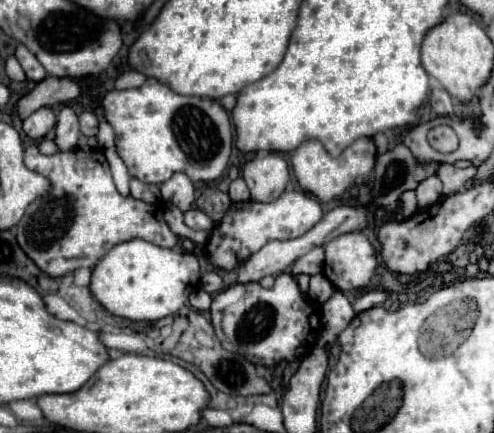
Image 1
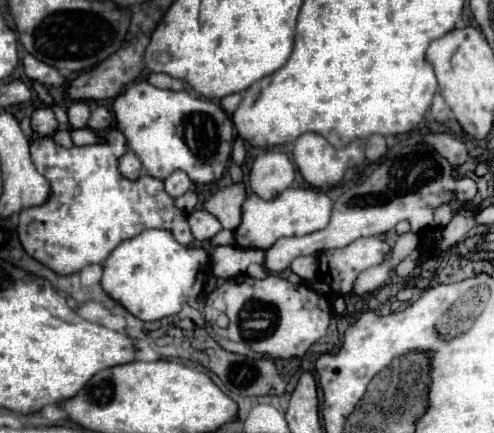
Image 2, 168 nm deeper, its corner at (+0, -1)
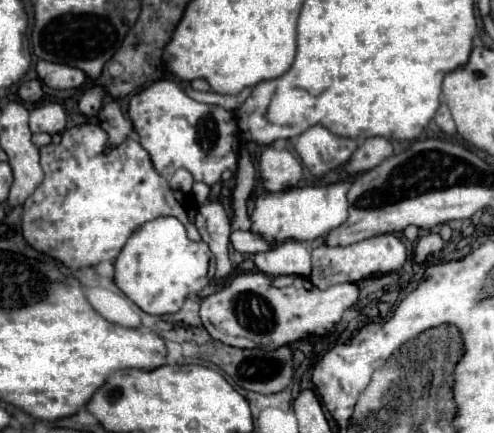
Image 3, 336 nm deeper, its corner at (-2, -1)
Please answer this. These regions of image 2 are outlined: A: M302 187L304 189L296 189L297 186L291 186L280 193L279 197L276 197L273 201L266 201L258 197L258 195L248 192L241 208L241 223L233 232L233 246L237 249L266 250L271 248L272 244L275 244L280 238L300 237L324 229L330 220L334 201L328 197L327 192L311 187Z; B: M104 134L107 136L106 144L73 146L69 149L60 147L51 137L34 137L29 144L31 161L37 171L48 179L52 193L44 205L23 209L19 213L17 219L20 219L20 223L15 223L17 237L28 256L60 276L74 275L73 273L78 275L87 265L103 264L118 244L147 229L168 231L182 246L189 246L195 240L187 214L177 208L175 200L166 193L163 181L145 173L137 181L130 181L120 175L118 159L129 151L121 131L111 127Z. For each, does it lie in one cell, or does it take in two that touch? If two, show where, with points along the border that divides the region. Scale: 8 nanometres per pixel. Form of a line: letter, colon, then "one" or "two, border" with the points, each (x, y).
A: one
B: one

